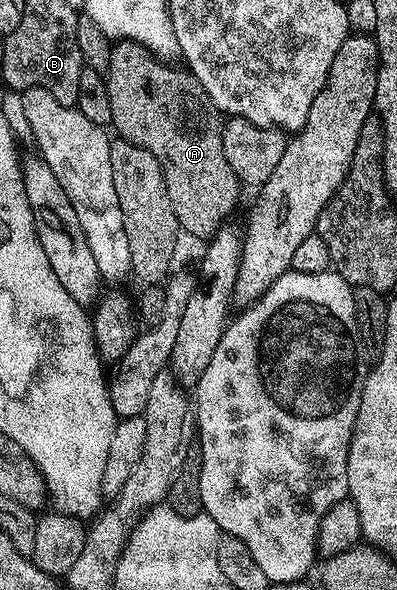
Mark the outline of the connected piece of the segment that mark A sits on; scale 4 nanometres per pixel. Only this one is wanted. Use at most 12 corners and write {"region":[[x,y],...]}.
{"region":[[132,39],[104,72],[112,127],[160,161],[183,232],[238,203],[223,112]]}

